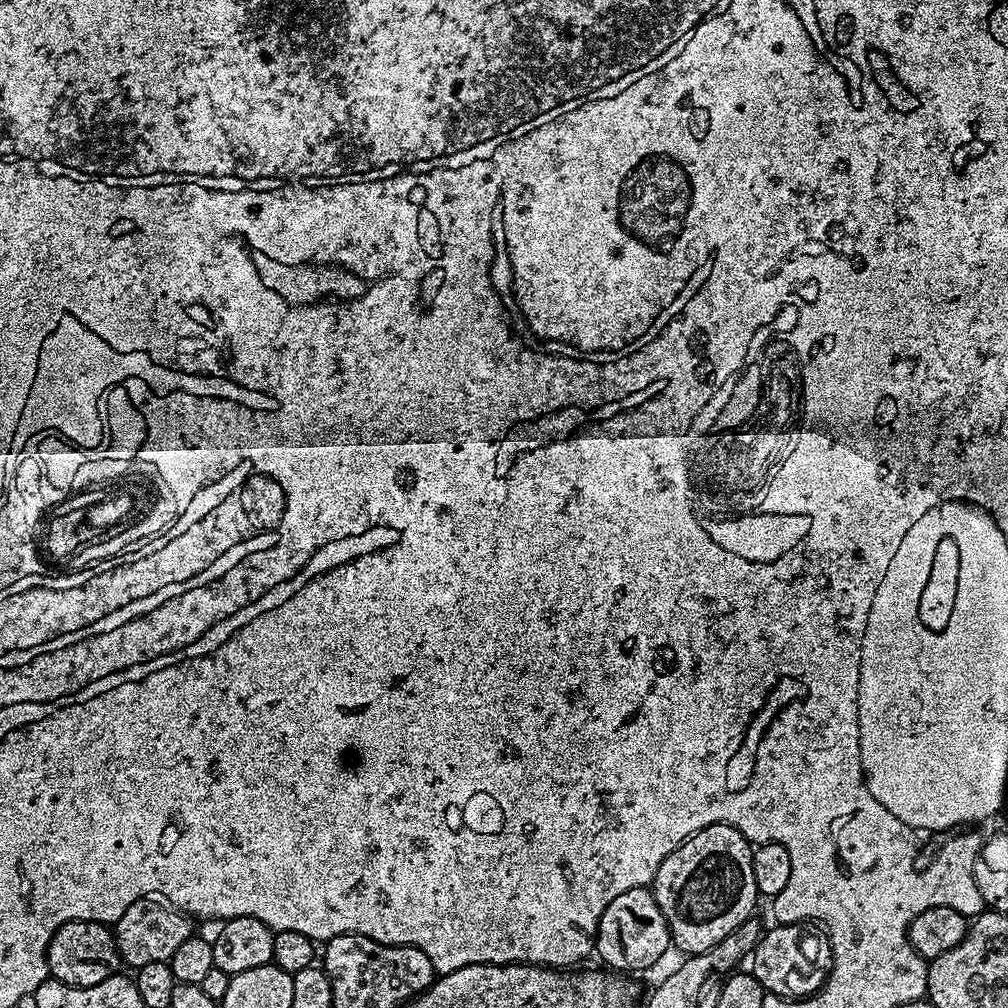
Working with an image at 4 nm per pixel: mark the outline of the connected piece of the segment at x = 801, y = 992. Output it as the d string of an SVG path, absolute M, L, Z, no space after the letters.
M783 922L761 935L750 953L750 971L764 987L765 993L776 998L797 1001L825 987L832 970L832 944L819 927L804 922Z

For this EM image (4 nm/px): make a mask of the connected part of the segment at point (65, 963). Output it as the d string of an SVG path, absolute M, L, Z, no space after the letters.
M71 920L54 934L48 947L48 975L66 986L98 986L121 971L122 961L116 949L113 929L93 920Z

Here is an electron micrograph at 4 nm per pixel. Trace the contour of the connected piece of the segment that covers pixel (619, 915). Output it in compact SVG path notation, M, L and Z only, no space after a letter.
M648 888L626 890L626 894L618 894L610 906L602 914L596 931L595 955L605 960L609 969L621 974L637 974L652 968L672 944L672 935L668 929L662 910L658 910L658 902Z

